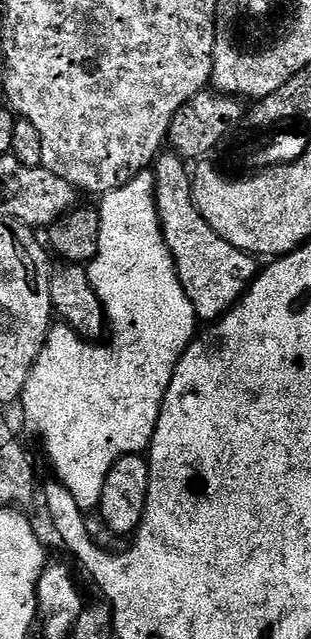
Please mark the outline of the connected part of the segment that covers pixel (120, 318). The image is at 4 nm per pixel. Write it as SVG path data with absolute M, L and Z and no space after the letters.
M144 172L137 174L129 183L123 184L117 190L113 190L100 199L99 209L101 212L101 227L99 228L99 248L93 261L88 263L89 279L99 296L101 306L105 309L108 329L113 330L113 339L109 346L97 346L96 341L86 340L81 335L76 334L71 327L64 324L57 324L50 329L45 347L39 352L35 364L31 368L31 376L27 376L27 384L23 388L19 399L19 407L25 413L25 418L29 421L29 426L41 437L41 442L45 445L45 454L49 457L49 462L53 465L56 481L65 486L71 492L79 508L84 512L96 511L101 504L101 493L103 484L107 480L107 472L119 459L128 454L144 455L149 449L155 436L155 428L159 420L161 405L165 403L165 393L173 379L175 368L183 356L183 352L193 342L199 333L199 319L195 308L191 308L191 300L187 300L187 292L183 292L183 284L179 284L177 269L173 263L171 252L165 243L165 237L161 231L161 221L157 215L157 198L153 194L155 180L152 173Z

